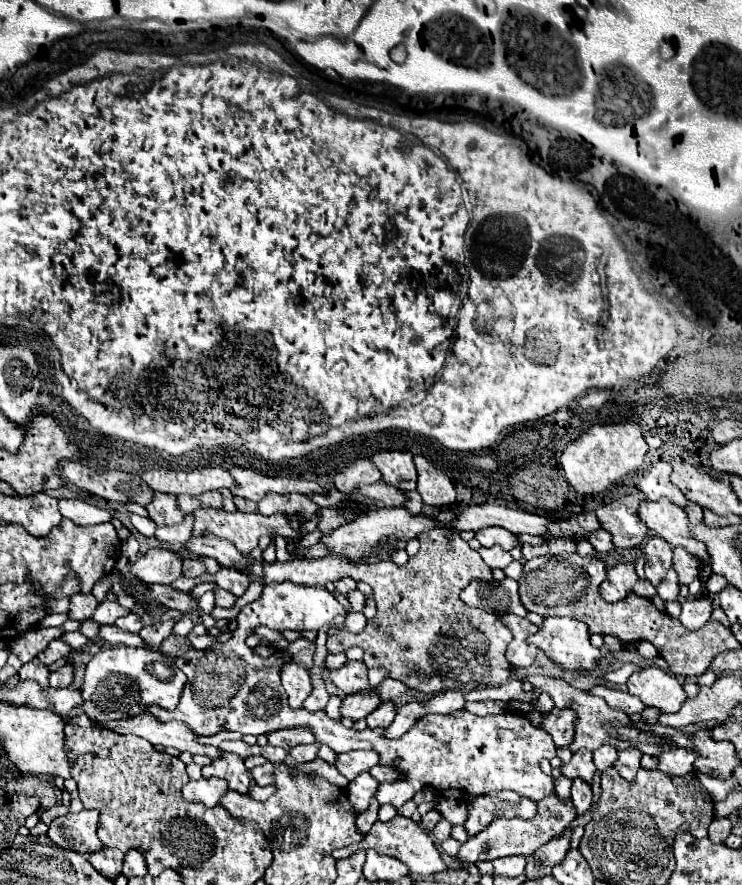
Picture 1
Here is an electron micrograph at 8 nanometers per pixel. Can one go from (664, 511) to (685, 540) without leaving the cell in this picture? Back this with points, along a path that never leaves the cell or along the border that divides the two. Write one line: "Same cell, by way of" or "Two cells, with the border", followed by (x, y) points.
Same cell, by way of (680, 539)

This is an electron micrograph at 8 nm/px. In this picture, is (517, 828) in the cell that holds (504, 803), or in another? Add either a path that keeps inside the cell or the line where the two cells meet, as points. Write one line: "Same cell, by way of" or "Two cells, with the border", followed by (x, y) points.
Two cells, with the border (469, 836), (480, 833), (495, 819), (521, 818), (531, 820), (538, 813), (538, 802)

